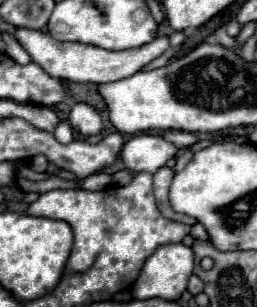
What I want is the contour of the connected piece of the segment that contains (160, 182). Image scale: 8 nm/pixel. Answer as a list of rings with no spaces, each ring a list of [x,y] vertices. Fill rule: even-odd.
[[[161,168],[155,178],[153,178],[153,194],[155,194],[155,200],[157,200],[157,206],[159,210],[163,212],[165,218],[173,218],[177,222],[183,222],[183,224],[195,224],[195,220],[191,216],[185,216],[185,214],[177,214],[173,212],[171,204],[169,204],[169,186],[171,186],[171,180],[173,180],[175,172],[171,168]]]

